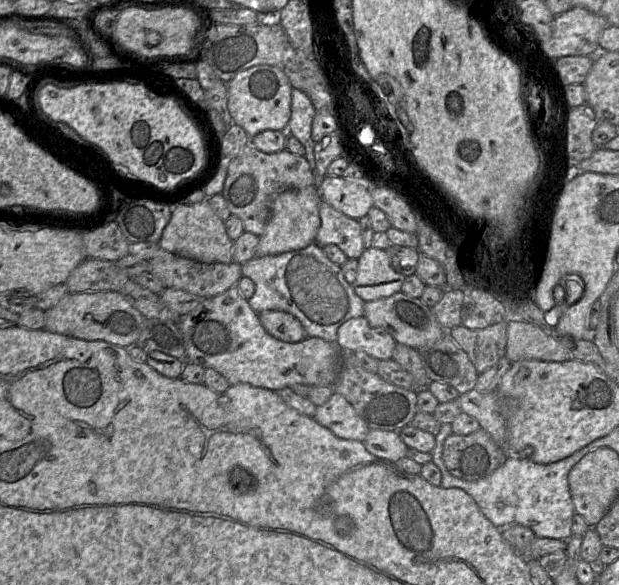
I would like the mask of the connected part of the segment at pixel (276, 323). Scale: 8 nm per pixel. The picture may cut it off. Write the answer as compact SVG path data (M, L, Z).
M263 311L258 314L266 332L277 340L298 343L308 337L301 322L284 311Z

